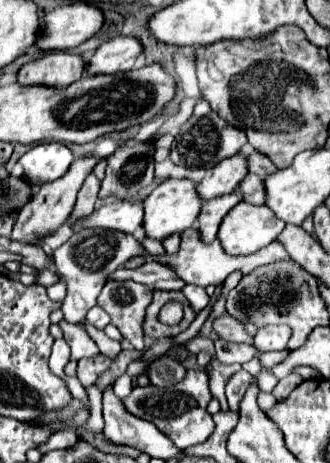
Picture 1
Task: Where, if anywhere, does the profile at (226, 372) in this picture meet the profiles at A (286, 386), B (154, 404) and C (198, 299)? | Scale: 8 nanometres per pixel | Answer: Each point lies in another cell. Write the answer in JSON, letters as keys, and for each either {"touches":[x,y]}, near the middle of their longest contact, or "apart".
{"A":"apart","B":{"touches":[208,382]},"C":"apart"}

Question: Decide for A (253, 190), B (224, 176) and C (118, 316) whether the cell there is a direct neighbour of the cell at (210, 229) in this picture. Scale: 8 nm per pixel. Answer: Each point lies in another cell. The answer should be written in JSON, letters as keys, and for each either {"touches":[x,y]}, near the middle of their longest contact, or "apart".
{"A":{"touches":[239,194]},"B":{"touches":[219,197]},"C":"apart"}

